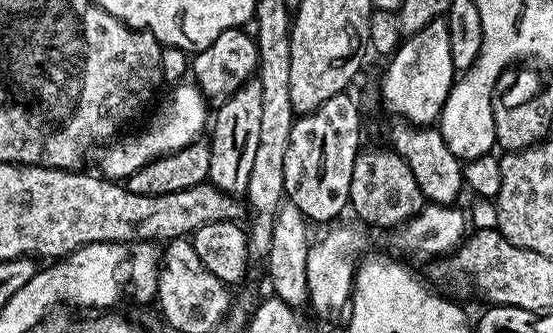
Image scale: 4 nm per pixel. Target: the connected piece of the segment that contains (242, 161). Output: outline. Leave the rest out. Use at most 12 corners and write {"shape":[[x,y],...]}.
{"shape":[[252,78],[214,109],[210,183],[246,193],[260,131]]}

